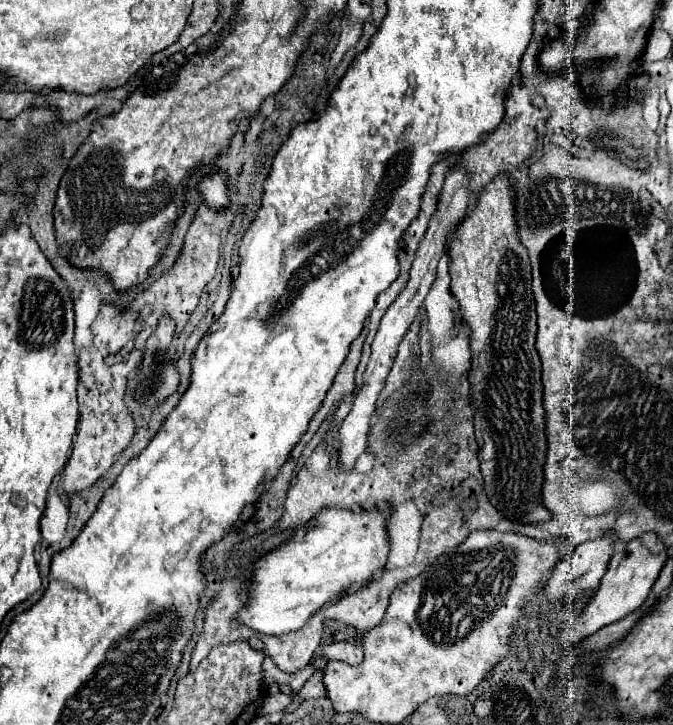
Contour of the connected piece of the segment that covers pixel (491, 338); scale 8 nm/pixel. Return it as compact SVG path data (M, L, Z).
M499 176L479 196L475 208L459 224L449 246L449 276L451 292L459 302L463 322L471 334L471 406L475 410L475 434L481 450L481 472L485 480L485 492L491 504L517 524L539 524L551 520L551 512L543 506L543 466L547 460L547 436L545 436L545 406L543 406L543 382L541 360L535 350L537 338L537 310L531 292L531 264L527 250L517 238L517 226L513 218L513 198L509 182Z

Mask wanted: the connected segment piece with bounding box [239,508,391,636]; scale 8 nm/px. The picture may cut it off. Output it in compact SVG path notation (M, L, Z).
M335 508L321 510L311 524L295 530L291 542L255 564L249 600L239 612L239 622L271 636L289 634L299 630L335 594L347 592L353 584L369 582L387 562L385 518L389 514L391 510L363 510L359 514Z

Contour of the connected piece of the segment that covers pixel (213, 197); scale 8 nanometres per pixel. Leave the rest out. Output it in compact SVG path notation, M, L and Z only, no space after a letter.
M215 172L211 176L205 176L199 182L199 188L201 188L201 194L203 194L203 198L205 198L209 208L223 210L229 204L227 182L225 182L225 174L223 172Z

